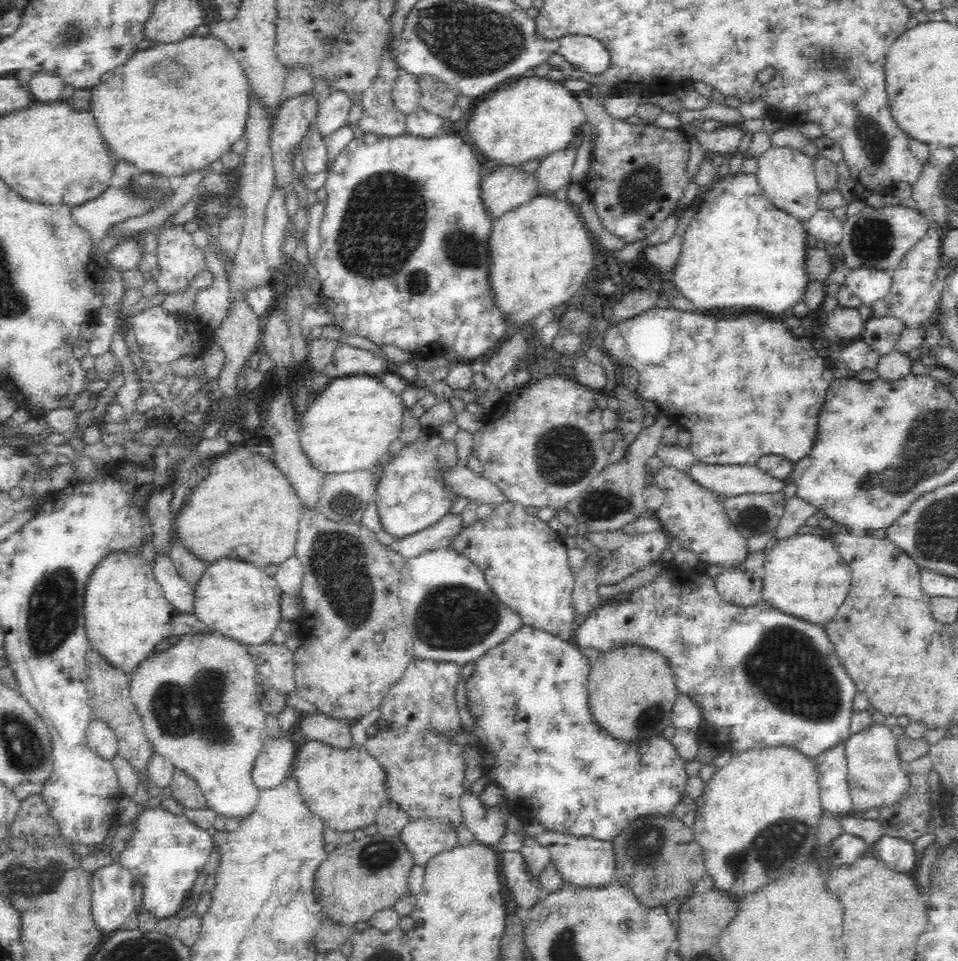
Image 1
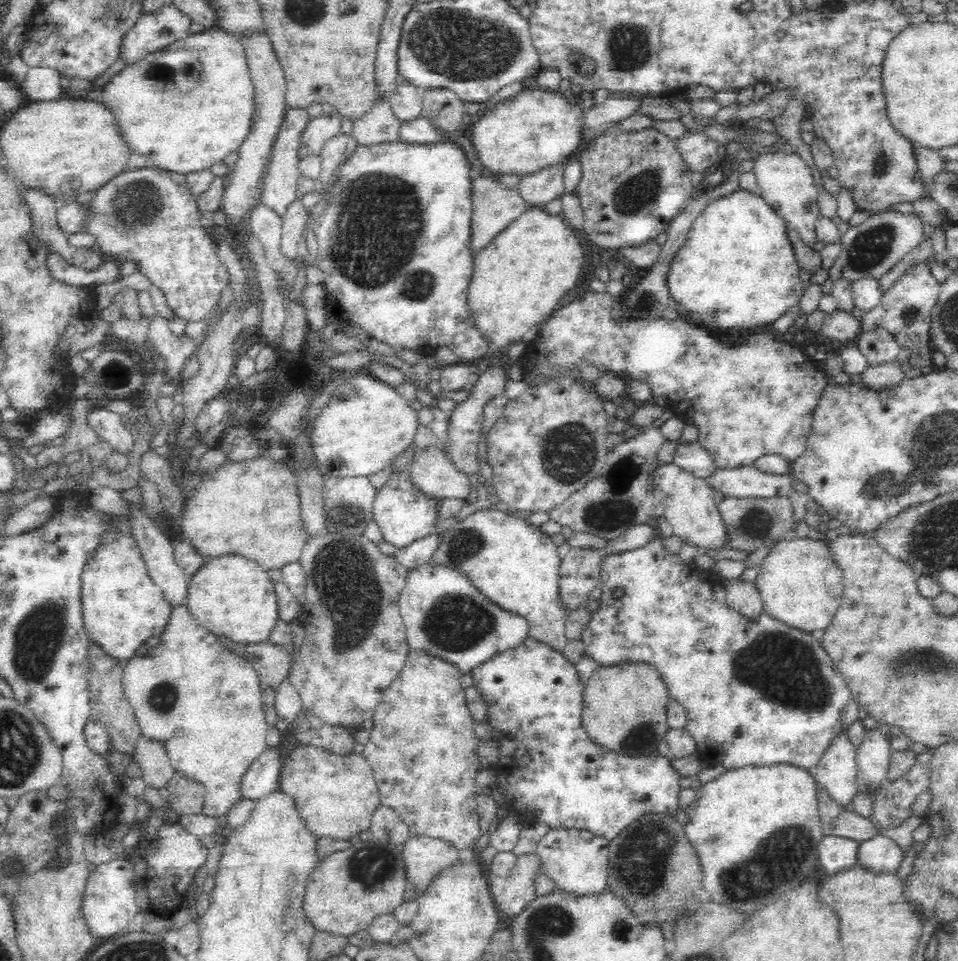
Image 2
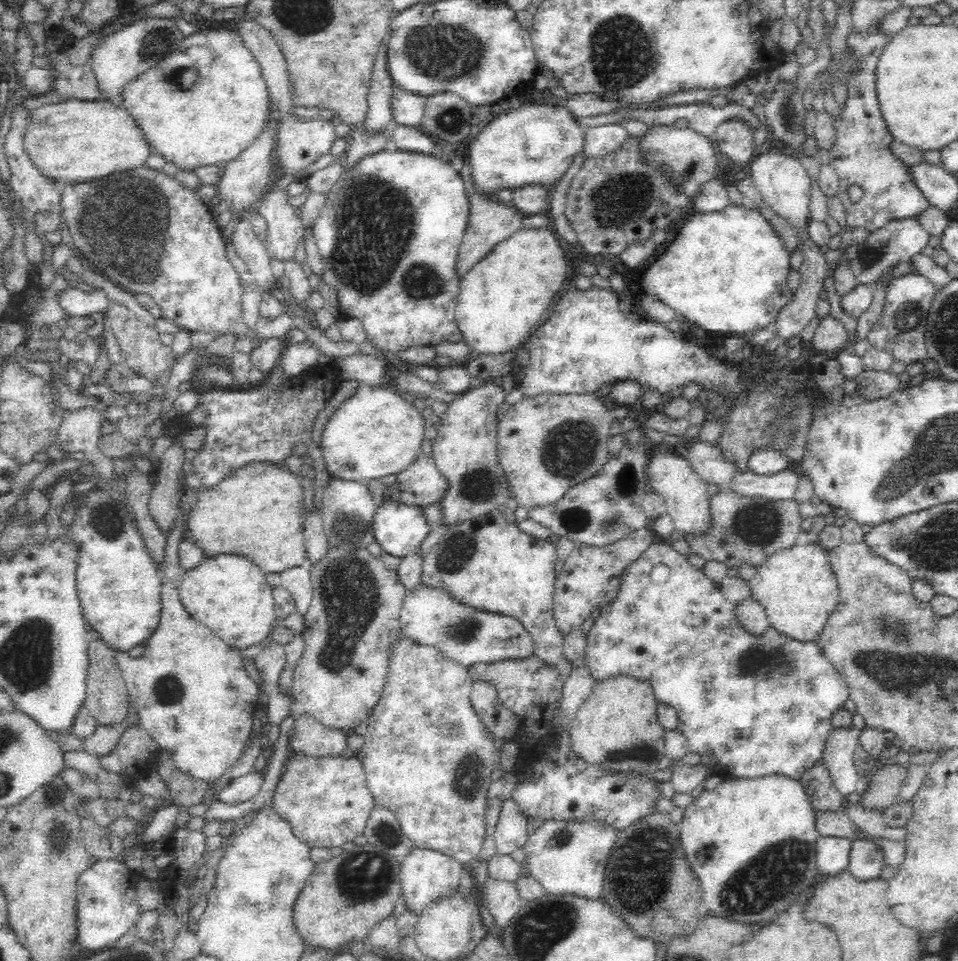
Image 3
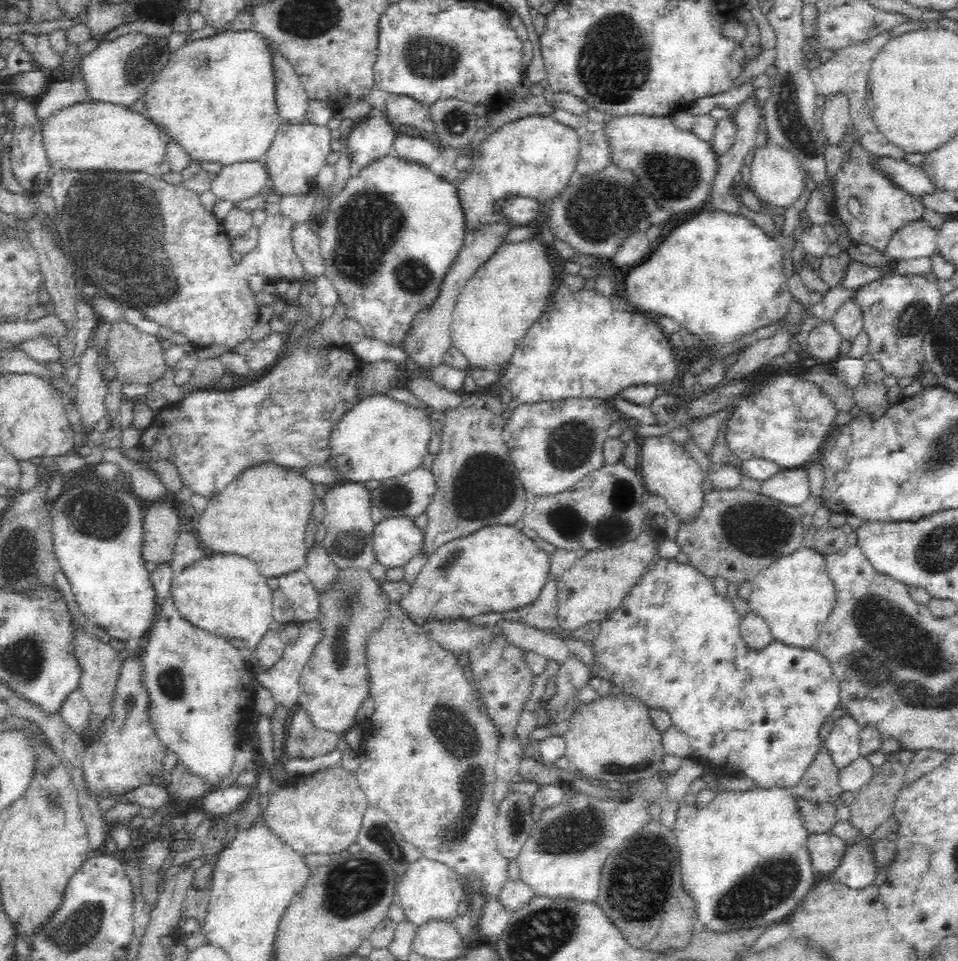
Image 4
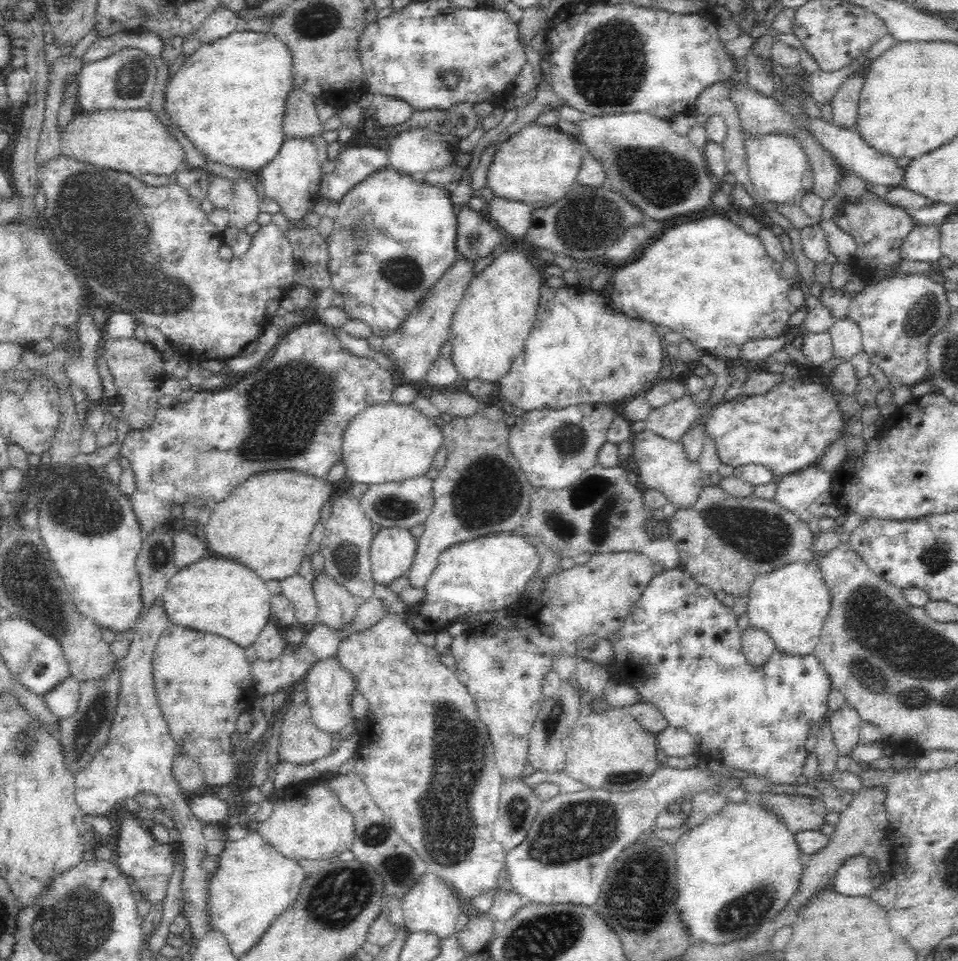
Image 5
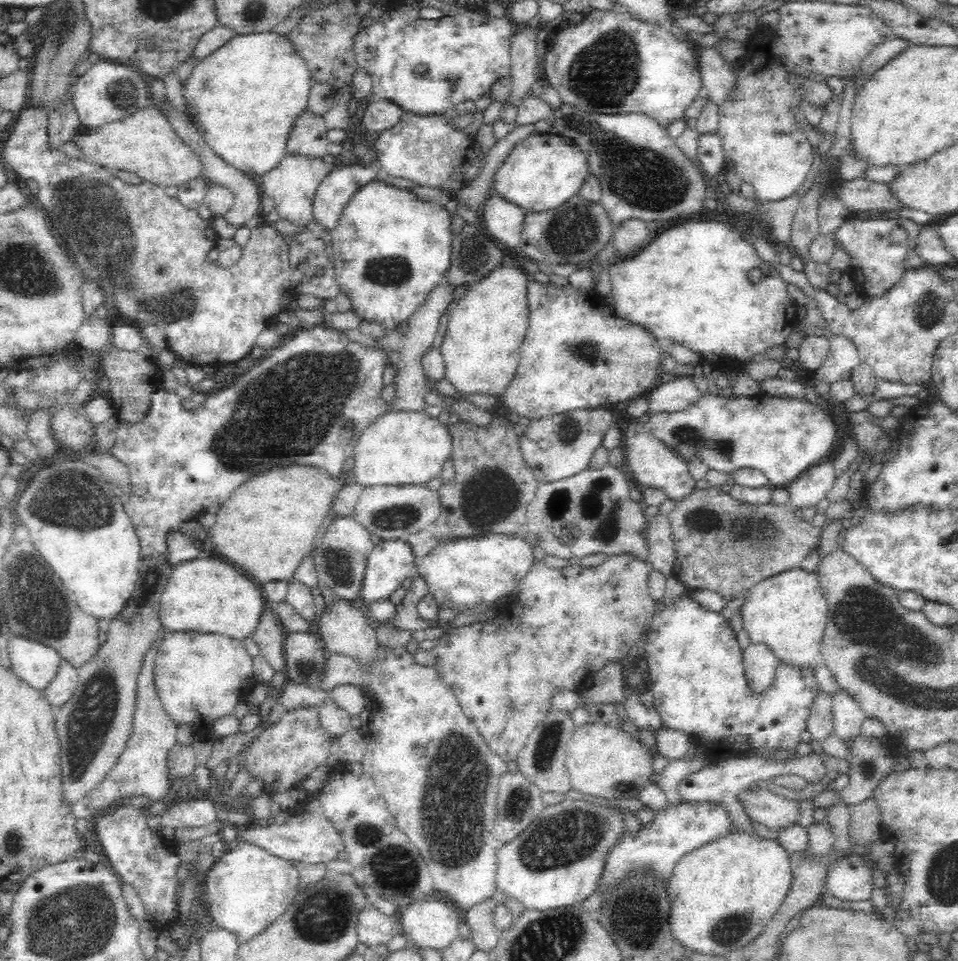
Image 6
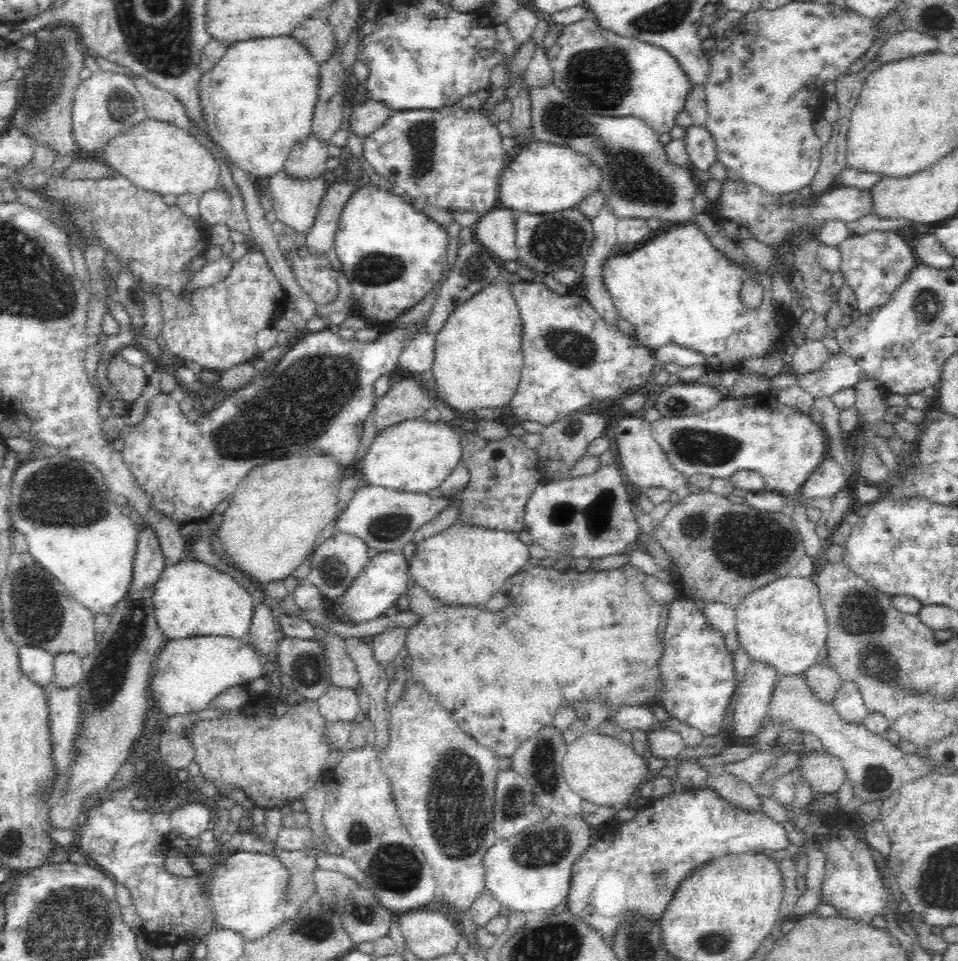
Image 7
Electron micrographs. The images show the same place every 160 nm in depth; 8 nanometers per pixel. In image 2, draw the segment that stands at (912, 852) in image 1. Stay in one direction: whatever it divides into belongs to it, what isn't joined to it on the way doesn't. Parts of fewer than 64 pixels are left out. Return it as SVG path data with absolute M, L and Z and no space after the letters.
M878 833L870 840L860 842L857 861L870 867L874 873L895 873L904 859L904 851L896 840Z

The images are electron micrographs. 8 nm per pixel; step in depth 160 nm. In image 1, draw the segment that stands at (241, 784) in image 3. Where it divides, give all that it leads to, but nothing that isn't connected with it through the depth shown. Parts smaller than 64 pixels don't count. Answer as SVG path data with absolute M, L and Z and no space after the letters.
M290 732L286 736L267 736L262 752L253 764L252 778L258 788L276 786L293 772L298 746Z

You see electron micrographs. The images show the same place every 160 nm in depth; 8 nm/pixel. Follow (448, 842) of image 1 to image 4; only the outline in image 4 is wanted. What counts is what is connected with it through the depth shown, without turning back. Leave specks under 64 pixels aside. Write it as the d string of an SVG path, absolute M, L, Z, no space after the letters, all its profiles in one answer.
M421 855L414 862L410 862L397 879L399 905L404 909L405 919L417 927L428 919L456 918L458 904L465 899L462 876L438 859Z

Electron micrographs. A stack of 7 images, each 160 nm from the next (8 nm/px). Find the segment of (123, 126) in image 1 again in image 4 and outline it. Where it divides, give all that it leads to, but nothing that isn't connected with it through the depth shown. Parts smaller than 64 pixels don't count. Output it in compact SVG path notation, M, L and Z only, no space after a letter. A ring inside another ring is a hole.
M242 30L240 32L220 32L214 34L214 36L206 36L206 38L192 40L192 42L184 42L184 45L178 48L178 50L170 56L168 64L154 75L150 84L141 94L137 107L152 123L154 123L154 127L160 131L165 142L169 139L178 142L192 162L217 162L222 166L226 166L232 163L244 162L246 160L264 159L264 154L268 150L272 139L275 138L276 132L278 132L278 126L280 126L281 123L279 112L275 105L274 79L273 72L271 72L272 63L270 63L270 60L272 59L270 59L270 49L268 49L268 43L265 40L266 38L262 34L252 30ZM194 56L196 56L196 58L198 58L198 56L206 58L208 64L204 64L204 66L194 66L194 64L192 64L192 58L194 58Z

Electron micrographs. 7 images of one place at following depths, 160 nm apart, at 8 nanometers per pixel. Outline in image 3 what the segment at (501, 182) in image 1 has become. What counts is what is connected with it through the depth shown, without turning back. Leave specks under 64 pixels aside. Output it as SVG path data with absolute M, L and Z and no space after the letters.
M470 162L462 165L458 172L462 175L462 180L466 185L466 194L468 194L470 201L469 224L458 254L459 272L463 276L468 270L472 270L472 266L476 262L480 262L479 260L482 260L493 249L493 246L508 238L514 231L522 228L522 219L525 215L513 204L501 201L494 194L486 195L478 185L474 185Z

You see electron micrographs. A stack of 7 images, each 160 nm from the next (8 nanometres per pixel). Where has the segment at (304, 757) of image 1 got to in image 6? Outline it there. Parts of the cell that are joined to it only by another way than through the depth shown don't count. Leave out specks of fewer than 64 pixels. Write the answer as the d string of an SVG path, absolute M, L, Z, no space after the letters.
M319 792L309 793L307 799L299 801L295 807L288 809L287 812L288 820L282 824L274 822L267 822L265 825L256 822L249 823L242 838L287 861L294 860L315 865L338 858L338 854L344 850L344 841L342 841L342 835L336 829L332 819L324 813Z

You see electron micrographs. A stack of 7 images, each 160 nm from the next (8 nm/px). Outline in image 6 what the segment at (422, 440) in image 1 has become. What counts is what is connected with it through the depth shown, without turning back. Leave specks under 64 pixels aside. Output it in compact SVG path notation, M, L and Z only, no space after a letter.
M380 540L369 554L364 577L365 600L390 598L401 582L417 573L412 546L405 540Z

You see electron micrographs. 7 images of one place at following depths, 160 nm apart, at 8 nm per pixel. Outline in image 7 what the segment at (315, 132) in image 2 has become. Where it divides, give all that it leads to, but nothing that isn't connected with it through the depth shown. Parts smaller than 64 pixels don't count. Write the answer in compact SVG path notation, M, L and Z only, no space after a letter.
M284 168L267 177L266 188L277 220L298 233L308 234L326 190L327 177L328 174L298 177Z

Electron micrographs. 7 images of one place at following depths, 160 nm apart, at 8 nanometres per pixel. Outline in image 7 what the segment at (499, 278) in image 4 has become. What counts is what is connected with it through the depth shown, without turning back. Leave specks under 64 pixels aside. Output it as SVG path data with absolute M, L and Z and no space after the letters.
M511 277L508 280L494 280L488 286L482 287L482 290L475 292L466 302L463 302L456 310L452 311L452 314L446 319L444 326L440 332L435 336L435 358L434 366L432 366L433 378L437 384L437 397L451 406L457 414L471 411L480 407L504 407L508 406L510 398L513 397L515 386L518 384L519 374L523 365L523 352L520 348L522 340L522 321L520 320L520 309L518 309L518 303L516 303L516 297L512 293L512 284L515 277Z

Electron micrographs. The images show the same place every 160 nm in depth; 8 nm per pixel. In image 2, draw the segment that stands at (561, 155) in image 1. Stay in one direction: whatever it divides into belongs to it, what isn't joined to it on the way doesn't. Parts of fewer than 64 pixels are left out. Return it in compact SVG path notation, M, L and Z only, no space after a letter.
M557 162L520 177L518 189L529 206L544 206L564 194L566 162Z

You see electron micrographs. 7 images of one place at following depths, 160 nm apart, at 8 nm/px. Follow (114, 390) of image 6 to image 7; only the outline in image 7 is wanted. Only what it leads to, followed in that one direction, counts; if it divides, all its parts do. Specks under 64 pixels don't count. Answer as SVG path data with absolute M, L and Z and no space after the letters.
M116 354L107 361L107 377L114 390L120 394L126 406L126 413L130 412L134 402L144 394L144 388L148 384L148 376L142 366L133 365L120 354Z

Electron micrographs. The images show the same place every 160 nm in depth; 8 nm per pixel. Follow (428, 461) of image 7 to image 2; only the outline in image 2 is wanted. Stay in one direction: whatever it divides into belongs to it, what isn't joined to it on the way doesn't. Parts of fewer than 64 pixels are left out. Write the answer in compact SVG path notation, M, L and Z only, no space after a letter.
M362 370L340 382L314 418L310 438L315 464L323 476L370 478L393 464L393 458L413 441L418 423L417 411L396 387Z

